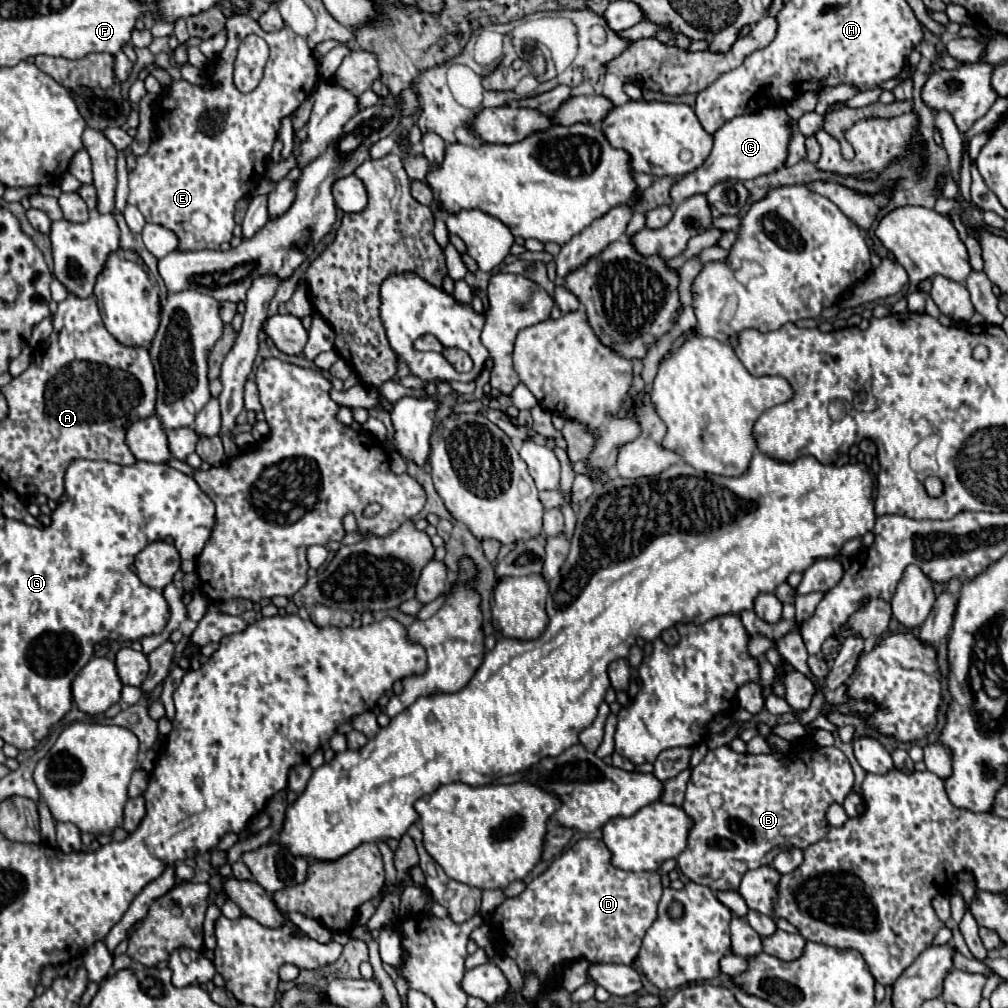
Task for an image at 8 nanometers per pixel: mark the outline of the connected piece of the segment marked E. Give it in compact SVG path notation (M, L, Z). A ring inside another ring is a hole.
M232 16L228 20L228 44L216 58L214 70L208 74L206 86L192 86L186 80L174 80L170 94L158 100L162 106L156 112L156 130L158 136L150 144L150 150L136 158L136 168L130 172L130 196L128 204L136 206L146 222L160 224L180 238L178 250L220 250L222 242L232 240L234 232L234 206L236 200L246 196L264 176L266 162L270 160L272 146L278 138L280 118L294 114L294 110L312 94L318 82L318 64L314 50L308 40L298 36L294 30L284 28L278 32L264 32L258 22L248 16ZM248 34L262 34L266 44L270 46L270 58L264 68L264 78L258 88L248 94L238 92L234 86L234 60L236 46L240 46L240 38Z

